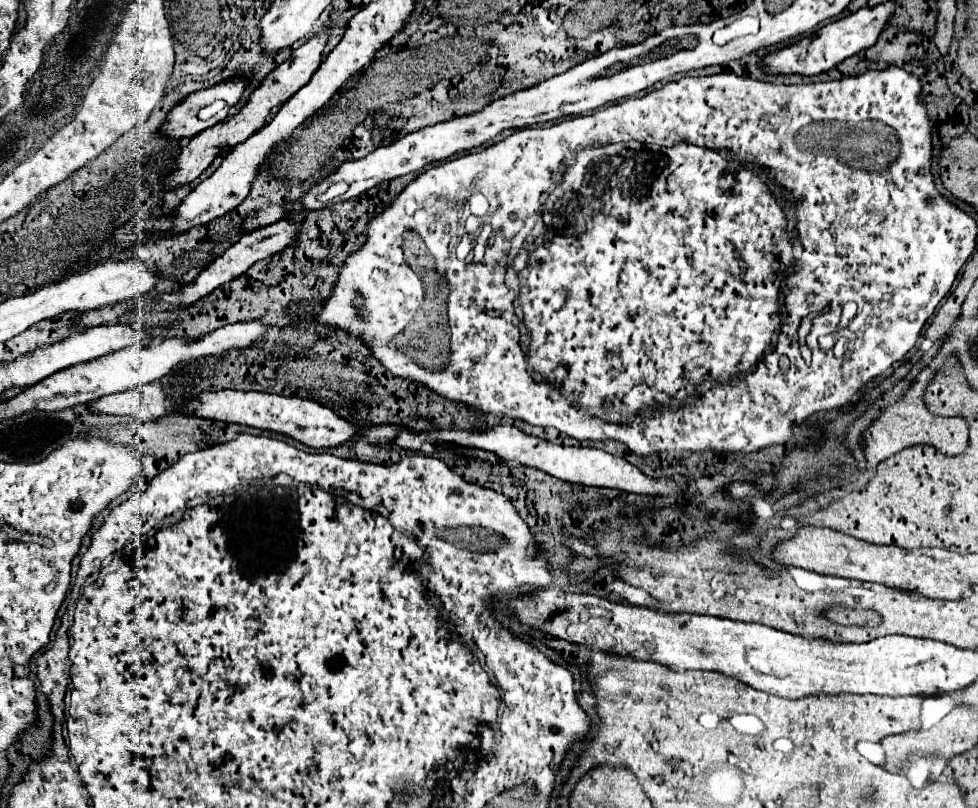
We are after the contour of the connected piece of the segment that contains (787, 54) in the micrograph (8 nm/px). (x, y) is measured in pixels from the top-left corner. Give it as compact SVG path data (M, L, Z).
M888 1L888 3L876 5L876 7L862 7L856 13L852 13L840 21L824 25L822 29L800 39L798 43L766 55L764 69L768 73L800 73L800 75L818 75L822 71L828 71L834 65L838 65L840 61L844 61L846 57L852 57L852 55L872 47L878 41L880 31L884 31L888 19L894 15L896 7L898 7L898 1Z

